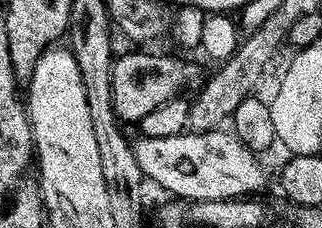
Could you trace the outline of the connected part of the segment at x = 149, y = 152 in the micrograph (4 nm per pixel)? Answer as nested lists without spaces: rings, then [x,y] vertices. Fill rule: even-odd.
[[[226,129],[193,131],[174,137],[140,137],[137,140],[134,148],[143,178],[149,184],[157,183],[162,190],[172,194],[169,196],[177,200],[212,202],[240,199],[259,194],[258,191],[266,183],[266,171],[258,161],[259,156]]]

